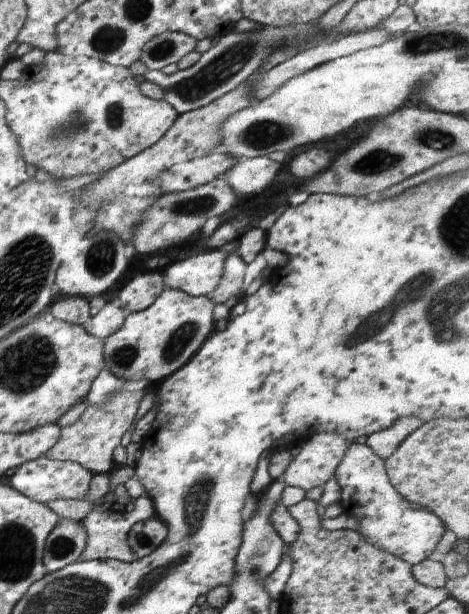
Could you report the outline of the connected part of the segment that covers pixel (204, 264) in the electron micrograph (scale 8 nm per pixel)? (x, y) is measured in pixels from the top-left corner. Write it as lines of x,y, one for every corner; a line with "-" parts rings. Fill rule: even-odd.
206,250
202,254
172,263
164,270
165,288
180,290
190,296
209,295
218,286
222,278
227,252
221,250

